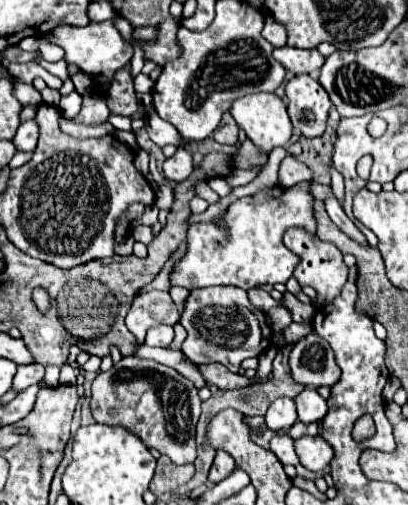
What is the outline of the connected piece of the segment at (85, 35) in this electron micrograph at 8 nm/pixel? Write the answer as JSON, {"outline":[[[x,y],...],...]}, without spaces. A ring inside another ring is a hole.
{"outline":[[[104,20],[104,22],[92,22],[84,28],[78,28],[78,26],[58,26],[54,30],[50,30],[46,36],[44,36],[48,42],[52,44],[58,44],[64,48],[66,56],[64,60],[68,64],[76,64],[80,70],[92,74],[96,78],[96,82],[100,84],[98,90],[102,92],[116,70],[120,70],[122,66],[126,66],[132,58],[132,44],[126,44],[118,32],[118,28],[114,26],[114,20]]]}

